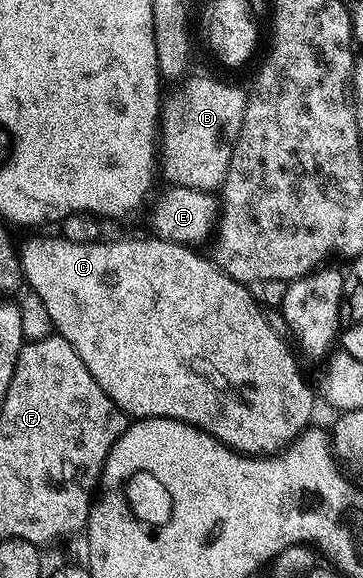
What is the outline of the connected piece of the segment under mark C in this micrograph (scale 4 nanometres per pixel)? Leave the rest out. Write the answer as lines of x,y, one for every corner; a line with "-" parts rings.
60,236
54,238
29,238
19,246
21,272
28,289
33,290
47,307
53,321
53,329
63,340
75,348
79,360
87,364
87,372
95,376
95,384
111,396
111,400
130,419
174,418
197,426
212,438
217,438
225,446
230,446
238,454
246,456
274,456
281,454
300,439
304,430
310,429
313,418
313,390
307,379
301,375
301,366
293,355
294,347
288,341
275,336
267,324
265,311
260,301
253,296
250,287
236,282
230,274
225,274
212,257
204,258
196,249
180,246
156,236
149,238
121,238
118,242
92,242
91,244
71,244
71,240

